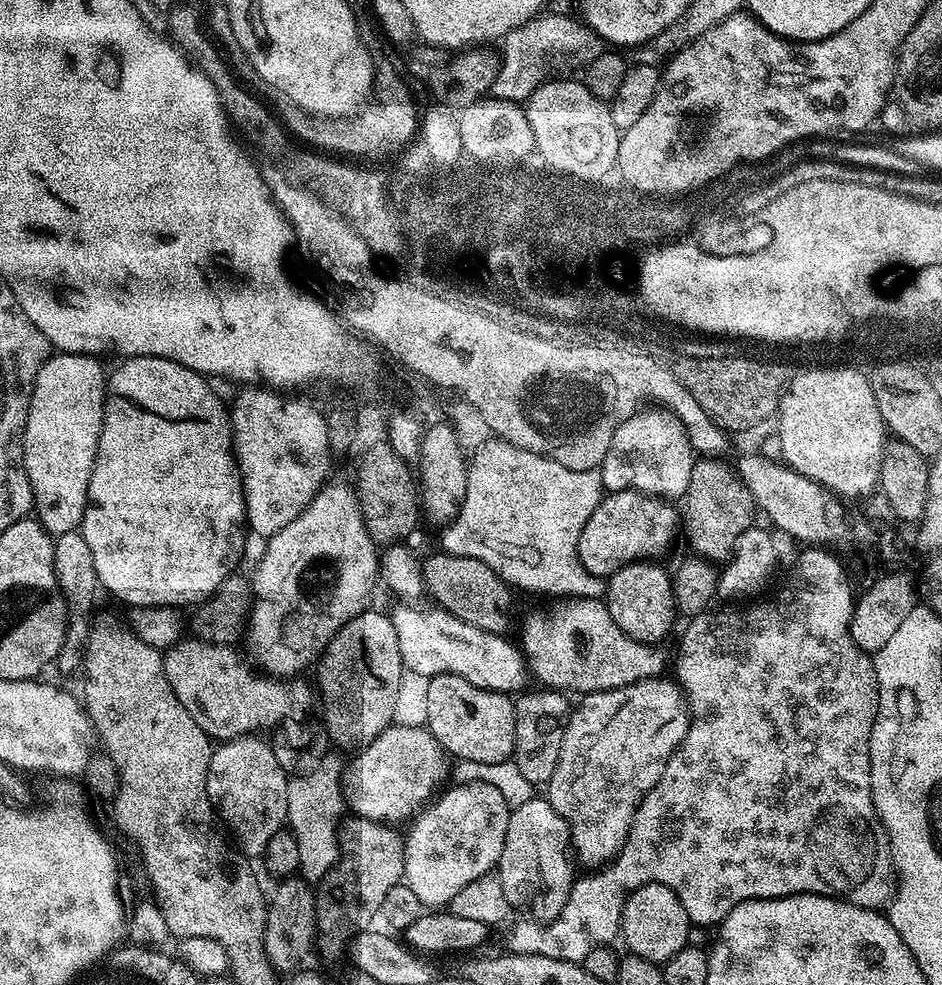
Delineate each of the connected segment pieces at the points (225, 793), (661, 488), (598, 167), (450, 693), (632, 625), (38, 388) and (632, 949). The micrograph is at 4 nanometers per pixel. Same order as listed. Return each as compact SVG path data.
M256 734L238 736L235 740L225 740L213 747L210 766L208 767L208 796L211 798L219 819L228 823L230 831L236 835L235 843L239 845L245 856L261 857L270 838L285 827L288 811L286 810L286 790L289 777L286 769L280 765L274 754L271 743L267 739L259 740Z
M648 406L637 410L616 429L620 432L620 484L628 484L631 491L662 498L683 497L687 493L694 449L688 440L687 428L675 412L664 406Z
M579 79L548 82L536 87L526 101L532 133L540 141L544 155L552 164L569 172L580 173L580 177L592 177L605 173L605 169L615 169L622 132L619 127L616 129L616 120L608 109L611 107L590 94Z
M433 676L427 681L428 689L424 692L424 708L428 711L428 721L426 727L431 732L432 737L444 747L445 753L449 757L455 758L457 761L469 759L471 762L484 763L502 763L512 760L512 751L514 750L514 718L516 717L516 706L511 695L503 692L495 692L489 688L479 688L474 686L474 682L466 682L466 678L461 676Z
M633 562L619 568L606 580L606 603L610 618L630 638L643 644L659 645L672 632L672 623L678 619L678 611L673 592L673 577L664 573L656 562Z
M60 352L49 355L48 361L38 370L38 378L32 387L32 397L24 431L24 469L32 487L32 506L35 519L55 538L67 532L75 532L84 521L88 505L88 487L94 458L98 450L98 438L104 425L104 397L106 395L106 368L94 356L80 356L76 352Z
M647 884L627 893L624 898L624 908L620 911L619 935L624 936L624 944L629 953L638 958L646 958L661 966L678 950L689 947L688 928L690 921L686 914L686 906L665 884Z

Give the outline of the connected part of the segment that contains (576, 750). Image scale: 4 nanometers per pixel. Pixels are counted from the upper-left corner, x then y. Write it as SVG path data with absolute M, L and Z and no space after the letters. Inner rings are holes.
M657 678L654 680L639 680L633 684L627 684L621 688L614 690L606 690L605 692L590 692L583 697L584 700L580 705L571 709L568 725L566 726L566 734L562 738L562 754L558 758L558 766L554 770L554 774L546 785L546 798L550 802L550 806L554 806L554 810L558 810L558 814L568 824L568 834L570 837L570 852L574 857L577 865L585 864L585 869L600 870L612 863L616 856L622 850L622 846L628 840L630 834L630 826L634 822L634 814L638 810L638 806L644 800L644 793L658 782L658 778L662 778L662 770L666 766L666 762L671 758L673 750L680 745L682 738L688 729L688 706L686 697L680 691L680 685L675 679Z

